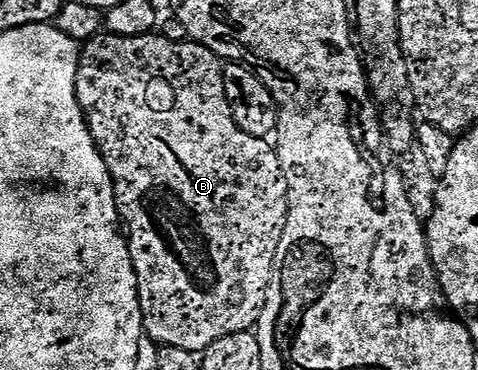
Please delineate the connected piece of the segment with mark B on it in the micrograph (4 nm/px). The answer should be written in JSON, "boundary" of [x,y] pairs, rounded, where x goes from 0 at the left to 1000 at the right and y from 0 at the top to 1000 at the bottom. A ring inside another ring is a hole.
{"boundary":[[[226,89],[220,105],[195,103],[182,119],[186,127],[174,130],[167,151],[159,259],[167,268],[167,289],[192,351],[192,368],[201,373],[209,422],[222,435],[226,465],[241,492],[257,600],[335,603],[326,624],[295,630],[293,670],[287,665],[280,678],[285,746],[293,773],[293,832],[301,841],[301,903],[312,919],[318,914],[326,932],[427,954],[433,938],[448,935],[460,914],[483,919],[504,900],[525,897],[542,865],[550,827],[556,824],[559,786],[582,743],[582,692],[590,678],[603,595],[603,484],[577,422],[575,395],[561,376],[542,376],[515,359],[498,338],[473,262],[471,173],[462,159],[423,116],[374,116],[368,105],[349,105],[335,92],[255,97]]]}

